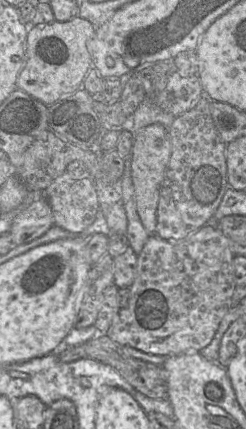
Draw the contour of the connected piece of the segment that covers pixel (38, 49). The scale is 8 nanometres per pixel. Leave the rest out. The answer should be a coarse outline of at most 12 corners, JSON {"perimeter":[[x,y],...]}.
{"perimeter":[[30,26],[17,89],[50,106],[82,88],[96,26]]}

